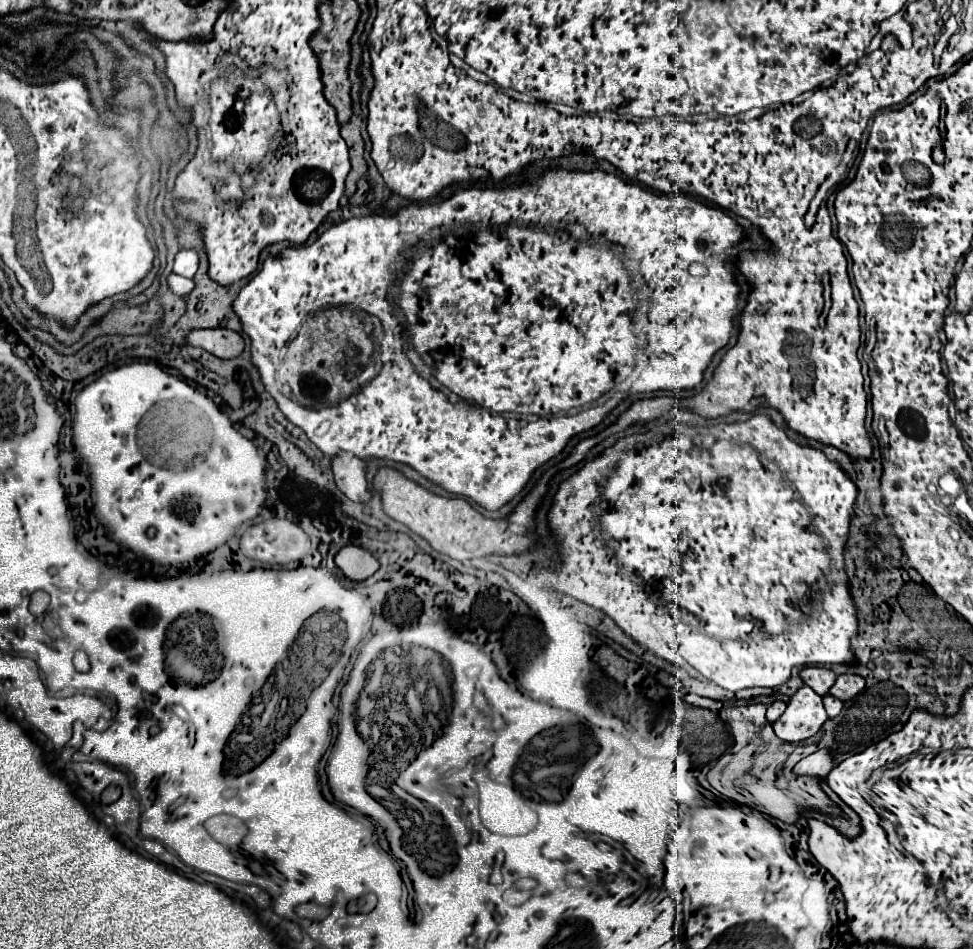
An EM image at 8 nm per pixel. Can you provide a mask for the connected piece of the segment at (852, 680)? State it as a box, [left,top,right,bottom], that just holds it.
[827,675,863,701]

